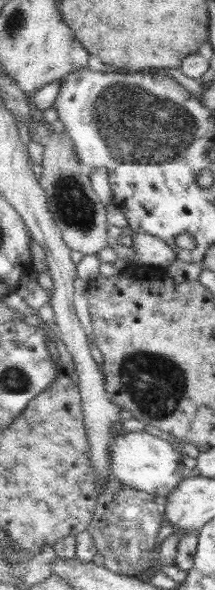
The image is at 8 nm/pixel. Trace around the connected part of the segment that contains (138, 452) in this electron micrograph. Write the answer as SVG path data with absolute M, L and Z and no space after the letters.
M144 430L120 435L117 432L109 450L114 478L118 478L121 483L127 484L130 488L143 490L154 496L169 497L186 477L186 467L180 452L172 447L170 442Z

